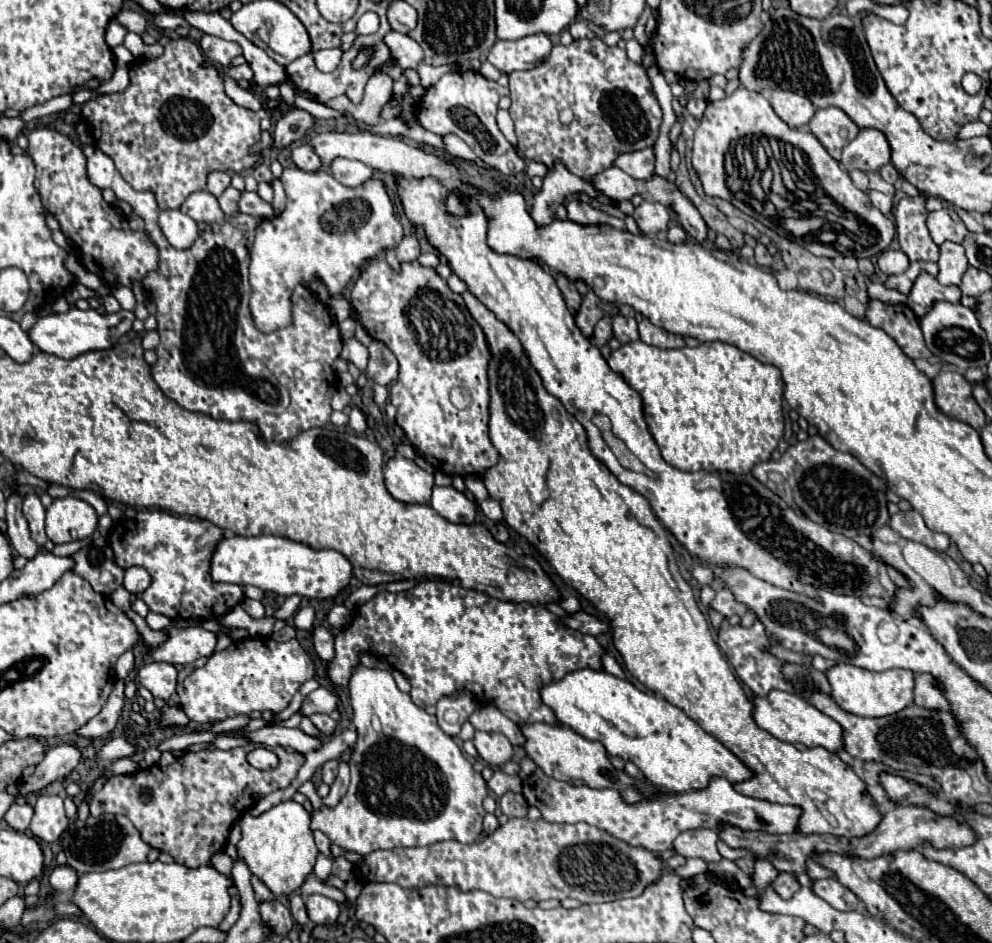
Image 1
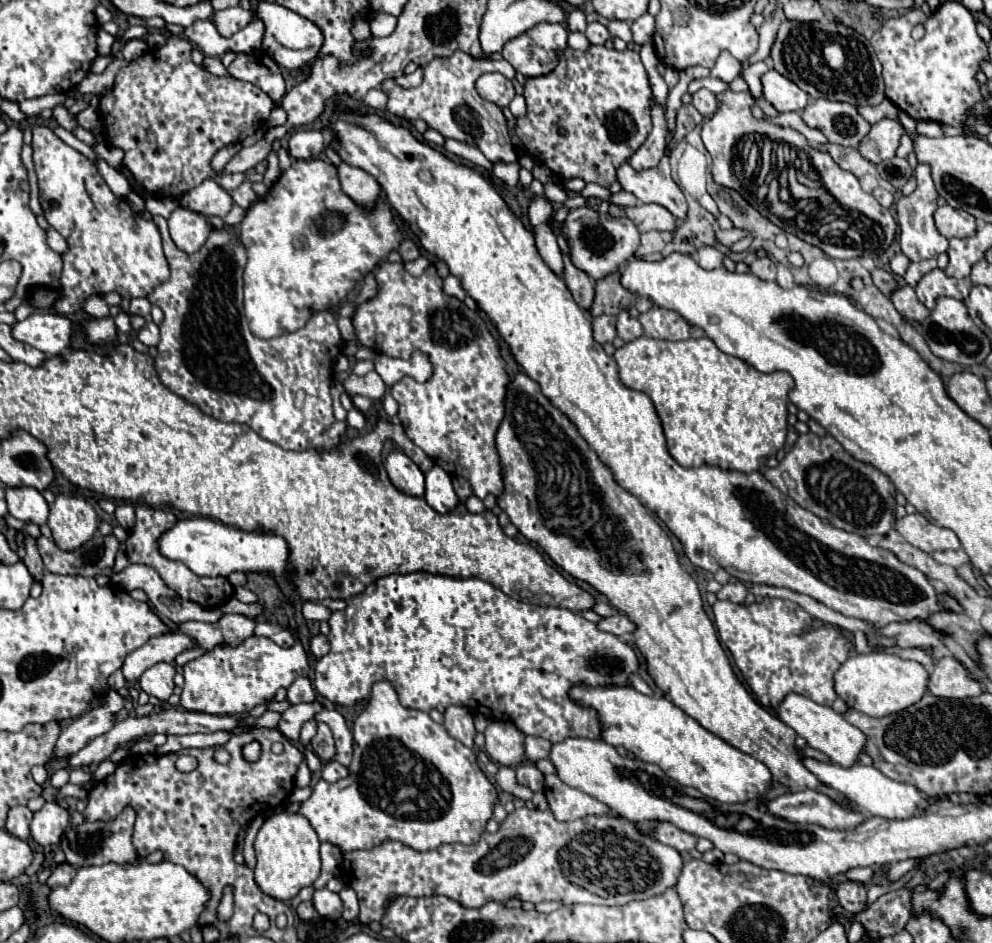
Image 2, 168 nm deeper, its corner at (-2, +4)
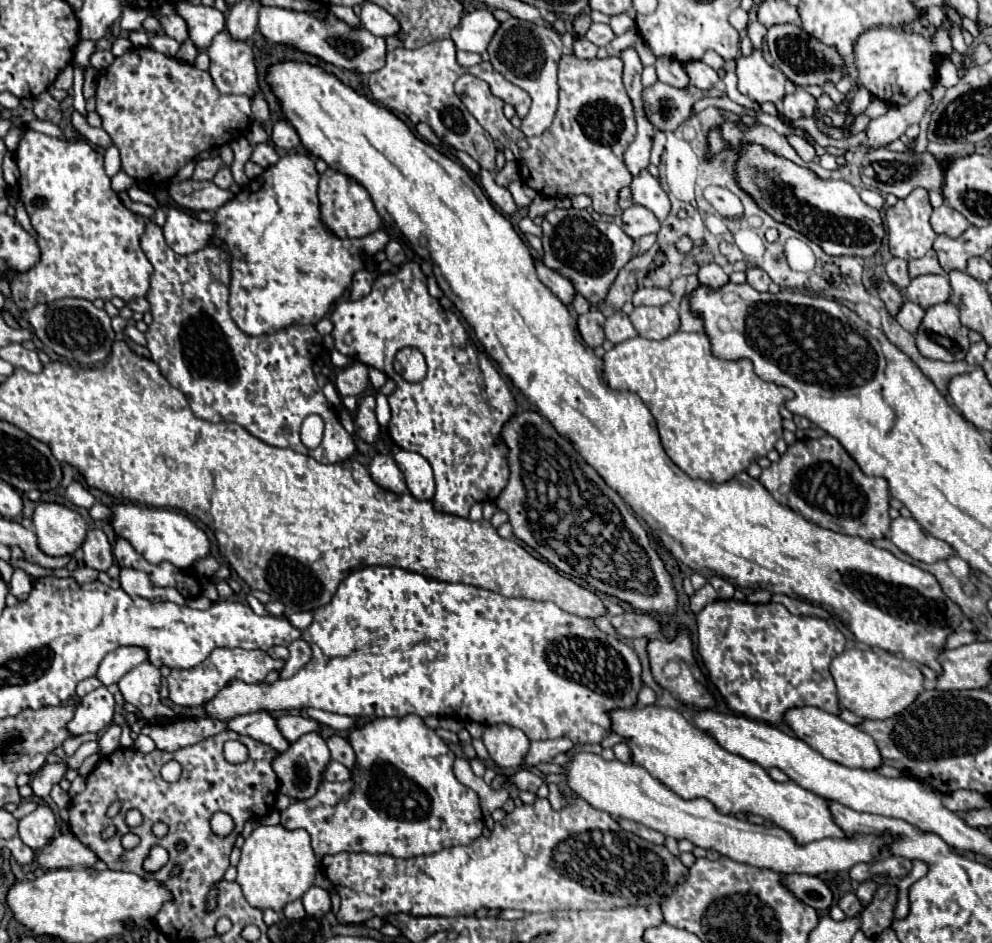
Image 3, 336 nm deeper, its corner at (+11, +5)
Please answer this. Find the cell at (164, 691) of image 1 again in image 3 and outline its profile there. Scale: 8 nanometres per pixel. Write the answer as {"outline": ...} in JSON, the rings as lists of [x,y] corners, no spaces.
{"outline":[[[142,662],[130,670],[120,682],[118,688],[124,700],[138,708],[144,720],[162,720],[172,718],[172,710],[160,702],[160,670],[150,662]]]}

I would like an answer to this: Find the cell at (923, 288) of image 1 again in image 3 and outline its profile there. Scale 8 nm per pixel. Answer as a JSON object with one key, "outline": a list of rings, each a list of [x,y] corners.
{"outline":[[[928,274],[928,276],[918,276],[910,282],[910,286],[906,288],[906,298],[926,310],[934,304],[946,302],[950,298],[950,292],[952,288],[948,276]]]}

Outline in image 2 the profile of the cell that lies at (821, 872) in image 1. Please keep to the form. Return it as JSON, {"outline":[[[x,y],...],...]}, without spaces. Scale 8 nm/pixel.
{"outline":[[[855,867],[855,869],[849,869],[845,873],[847,879],[851,881],[859,881],[859,883],[869,883],[873,879],[873,869],[871,867]]]}

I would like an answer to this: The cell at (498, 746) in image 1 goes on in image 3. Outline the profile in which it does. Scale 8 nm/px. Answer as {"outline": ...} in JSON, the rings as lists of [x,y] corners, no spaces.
{"outline":[[[508,724],[488,726],[482,736],[490,758],[502,768],[520,768],[524,764],[524,754],[528,752],[530,740],[520,728]]]}

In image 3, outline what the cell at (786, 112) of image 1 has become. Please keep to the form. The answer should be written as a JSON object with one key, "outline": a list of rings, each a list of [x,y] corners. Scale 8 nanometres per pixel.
{"outline":[[[754,48],[750,56],[740,56],[736,60],[736,76],[738,90],[758,104],[780,102],[784,98],[786,78],[764,60],[762,50]]]}

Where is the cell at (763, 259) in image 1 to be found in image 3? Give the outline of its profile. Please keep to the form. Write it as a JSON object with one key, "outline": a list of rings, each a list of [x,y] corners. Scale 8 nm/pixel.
{"outline":[[[748,268],[746,270],[746,276],[748,276],[748,284],[758,290],[758,292],[768,292],[768,286],[770,286],[770,276],[762,270],[762,268]]]}

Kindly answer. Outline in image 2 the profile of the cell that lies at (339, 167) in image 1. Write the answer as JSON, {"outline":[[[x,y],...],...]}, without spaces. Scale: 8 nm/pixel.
{"outline":[[[341,163],[337,167],[337,171],[339,171],[341,187],[351,199],[355,199],[357,203],[363,203],[367,207],[371,207],[375,203],[375,199],[381,193],[381,187],[379,187],[377,179],[373,179],[373,175],[369,175],[367,171],[363,171],[359,167],[347,165],[347,163]]]}

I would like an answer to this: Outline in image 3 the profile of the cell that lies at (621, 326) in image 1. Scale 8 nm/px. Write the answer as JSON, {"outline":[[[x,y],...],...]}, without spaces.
{"outline":[[[614,312],[612,316],[608,316],[606,324],[604,324],[604,332],[606,332],[606,338],[614,344],[620,344],[620,342],[634,338],[638,334],[634,330],[630,318],[624,312]]]}

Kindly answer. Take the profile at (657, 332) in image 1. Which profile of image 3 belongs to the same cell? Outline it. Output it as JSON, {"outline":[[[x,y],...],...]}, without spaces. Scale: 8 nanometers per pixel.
{"outline":[[[670,304],[666,306],[638,306],[630,314],[630,320],[636,328],[636,332],[642,338],[650,340],[662,340],[680,328],[678,310]]]}

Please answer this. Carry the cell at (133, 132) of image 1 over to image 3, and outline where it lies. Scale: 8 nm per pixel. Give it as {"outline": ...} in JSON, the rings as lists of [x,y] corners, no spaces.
{"outline":[[[130,48],[100,74],[96,88],[96,112],[102,116],[102,128],[120,150],[122,170],[140,182],[166,182],[196,154],[220,148],[246,136],[252,120],[248,96],[224,96],[216,90],[208,72],[192,64],[164,56],[152,48]]]}

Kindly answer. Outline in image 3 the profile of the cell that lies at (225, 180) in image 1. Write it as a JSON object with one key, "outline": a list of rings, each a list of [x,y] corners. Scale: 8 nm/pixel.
{"outline":[[[222,166],[220,170],[218,170],[218,174],[214,176],[214,180],[212,180],[216,186],[220,186],[220,188],[230,188],[230,184],[232,184],[232,172],[230,172],[230,168],[228,166]]]}

